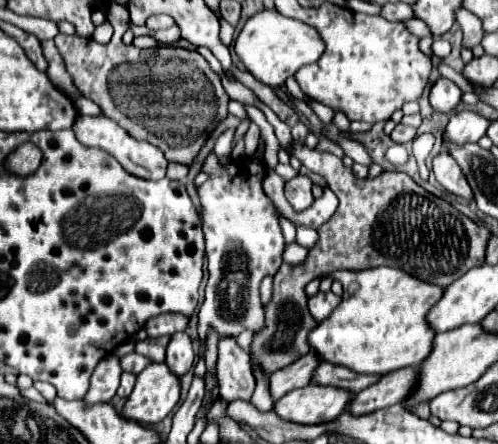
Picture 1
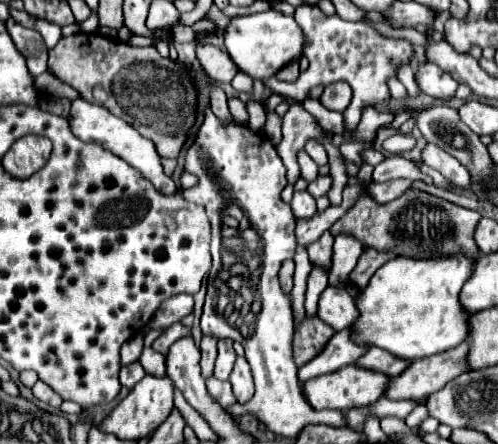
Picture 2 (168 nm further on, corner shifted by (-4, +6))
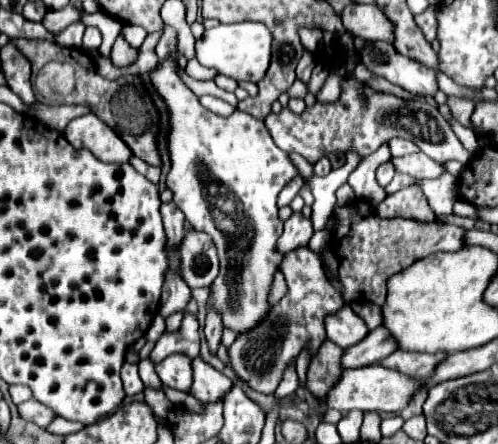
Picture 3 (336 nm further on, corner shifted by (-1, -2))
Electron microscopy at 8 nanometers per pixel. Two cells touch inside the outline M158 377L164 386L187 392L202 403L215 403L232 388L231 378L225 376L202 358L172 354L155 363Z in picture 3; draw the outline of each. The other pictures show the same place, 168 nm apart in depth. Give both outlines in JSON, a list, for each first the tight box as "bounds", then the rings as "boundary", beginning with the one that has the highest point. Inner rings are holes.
[{"bounds":[155,354,193,393],"boundary":[[[172,354],[155,363],[155,369],[164,386],[188,393],[193,381],[191,362],[192,359],[186,355]]]},{"bounds":[187,355,232,403],"boundary":[[[200,355],[192,359],[191,365],[193,381],[187,394],[200,402],[215,403],[232,388],[231,378],[207,364]]]}]

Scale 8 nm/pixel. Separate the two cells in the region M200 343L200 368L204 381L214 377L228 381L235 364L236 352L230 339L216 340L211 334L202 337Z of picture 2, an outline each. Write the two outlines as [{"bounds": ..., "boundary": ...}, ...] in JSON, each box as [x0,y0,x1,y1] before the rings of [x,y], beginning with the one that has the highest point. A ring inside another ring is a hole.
[{"bounds":[200,334,218,381],"boundary":[[[207,334],[202,337],[200,343],[200,368],[201,375],[204,377],[204,381],[207,381],[209,378],[214,377],[214,365],[215,359],[217,358],[217,344],[218,341],[216,337],[212,337],[211,334]]]},{"bounds":[214,339,236,381],"boundary":[[[230,339],[218,340],[217,358],[214,365],[214,378],[219,381],[228,381],[235,364],[236,354],[233,341]]]}]

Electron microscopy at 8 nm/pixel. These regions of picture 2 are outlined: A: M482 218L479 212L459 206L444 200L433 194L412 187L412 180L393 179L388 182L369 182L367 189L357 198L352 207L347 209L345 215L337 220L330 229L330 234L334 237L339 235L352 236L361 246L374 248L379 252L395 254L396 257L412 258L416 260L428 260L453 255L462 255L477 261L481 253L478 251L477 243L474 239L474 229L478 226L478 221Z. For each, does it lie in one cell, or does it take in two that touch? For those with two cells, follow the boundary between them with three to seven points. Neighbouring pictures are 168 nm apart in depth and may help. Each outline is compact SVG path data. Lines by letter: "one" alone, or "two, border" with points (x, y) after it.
A: two, border (411, 187), (408, 187), (395, 199), (384, 203), (374, 199), (368, 189)

